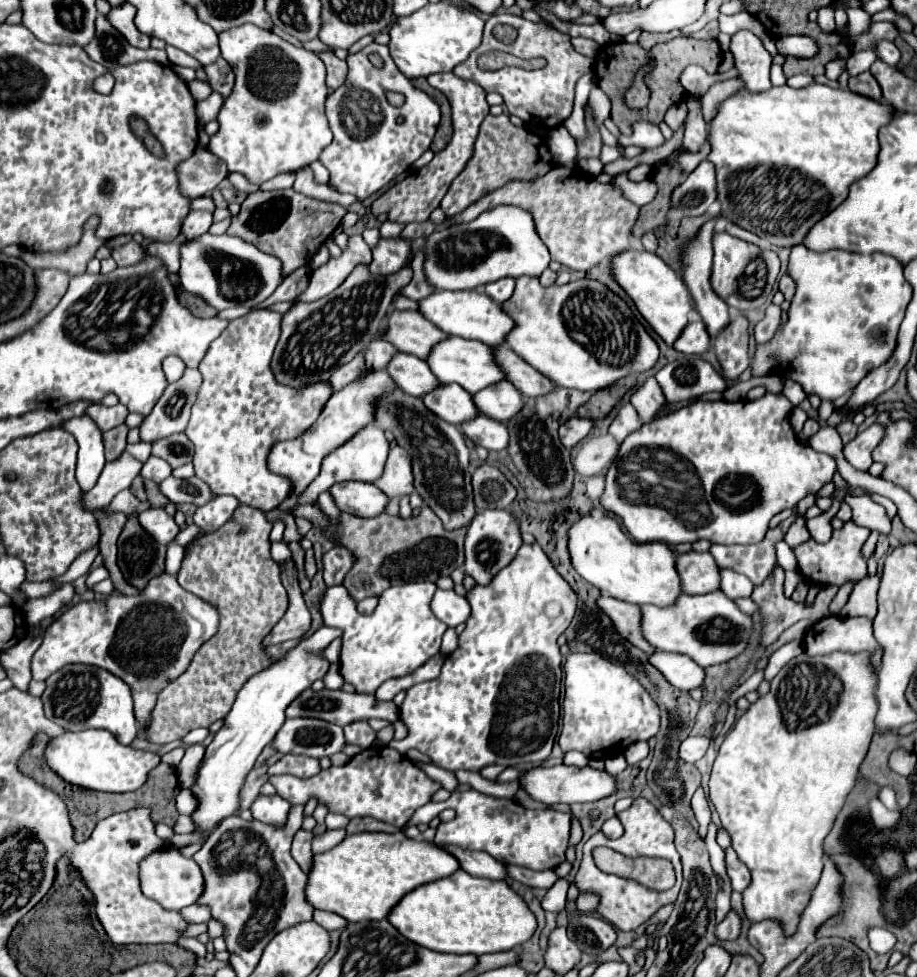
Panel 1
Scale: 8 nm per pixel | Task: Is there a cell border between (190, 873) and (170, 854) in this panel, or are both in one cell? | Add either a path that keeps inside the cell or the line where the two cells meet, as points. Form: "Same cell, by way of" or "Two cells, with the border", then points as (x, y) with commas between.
Same cell, by way of (181, 863)

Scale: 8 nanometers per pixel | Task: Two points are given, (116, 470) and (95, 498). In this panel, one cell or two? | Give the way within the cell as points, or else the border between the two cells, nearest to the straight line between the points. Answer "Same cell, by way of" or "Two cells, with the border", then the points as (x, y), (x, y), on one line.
Same cell, by way of (112, 489)

